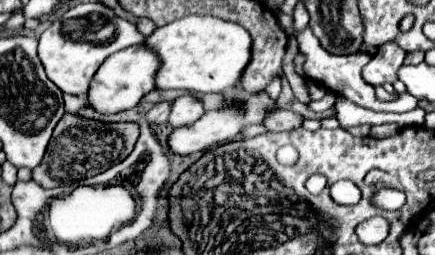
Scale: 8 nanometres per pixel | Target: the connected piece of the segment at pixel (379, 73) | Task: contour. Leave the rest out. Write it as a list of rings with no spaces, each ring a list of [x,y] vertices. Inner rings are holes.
[[[394,44],[380,46],[380,52],[364,66],[364,82],[370,86],[382,86],[384,82],[396,80],[396,70],[402,64],[406,52]]]

